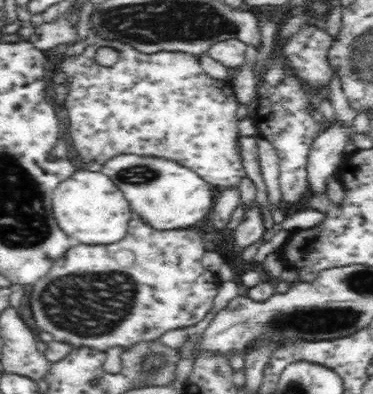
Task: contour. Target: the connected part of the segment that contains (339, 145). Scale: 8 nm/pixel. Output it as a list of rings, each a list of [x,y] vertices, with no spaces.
[[[333,124],[315,137],[306,165],[306,182],[312,196],[327,195],[329,179],[340,170],[344,141],[344,132]]]

